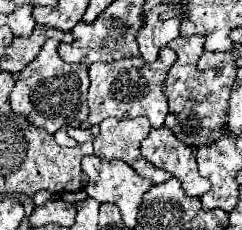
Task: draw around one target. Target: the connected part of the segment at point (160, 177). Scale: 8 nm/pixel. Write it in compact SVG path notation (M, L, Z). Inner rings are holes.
M109 117L101 121L101 133L93 141L95 155L105 159L123 159L141 177L153 183L165 183L173 175L163 169L157 169L139 153L139 145L147 137L149 129L151 125L145 117L135 117L135 119Z

